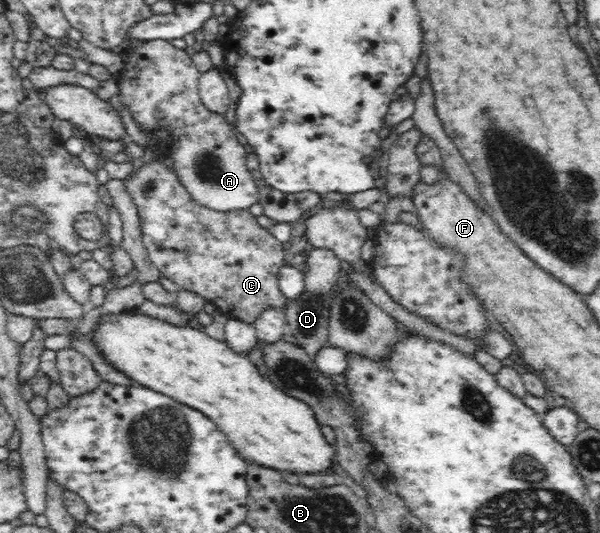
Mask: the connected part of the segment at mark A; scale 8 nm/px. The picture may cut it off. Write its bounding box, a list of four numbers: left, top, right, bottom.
[116,39,259,212]

